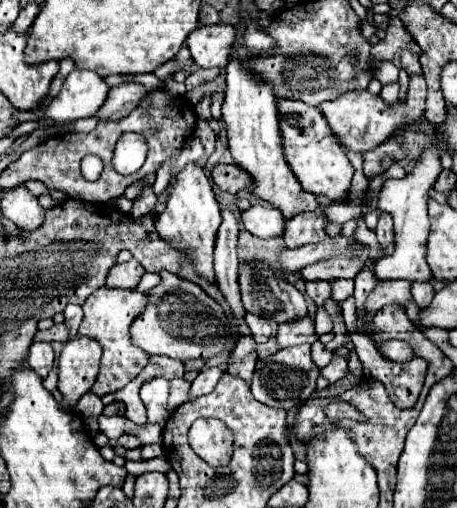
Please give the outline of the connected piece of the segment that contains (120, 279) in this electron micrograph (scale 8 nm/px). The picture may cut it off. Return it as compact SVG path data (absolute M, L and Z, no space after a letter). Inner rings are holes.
M131 259L127 263L117 263L113 265L113 269L109 271L107 277L107 285L109 287L123 287L123 289L135 289L137 283L141 281L145 269L141 267L139 261Z

